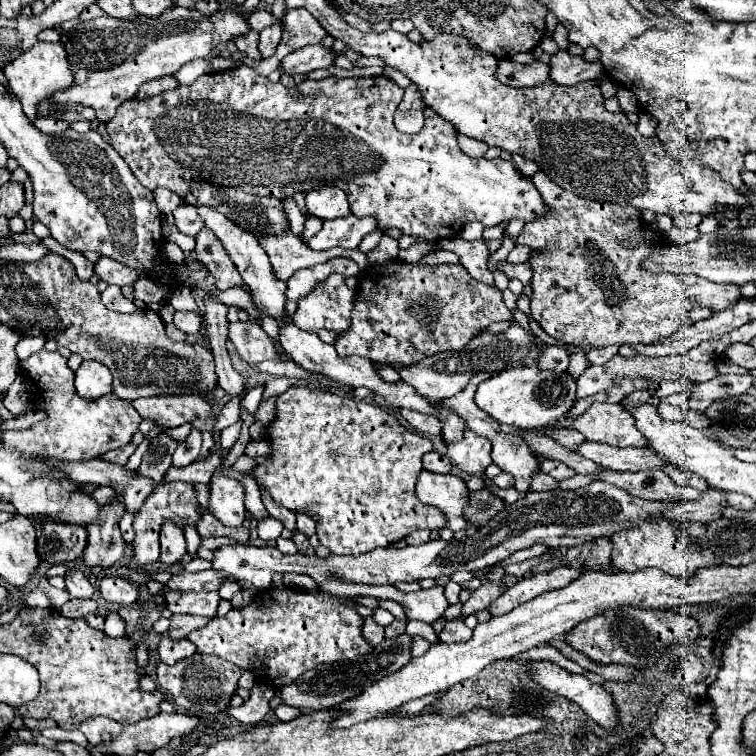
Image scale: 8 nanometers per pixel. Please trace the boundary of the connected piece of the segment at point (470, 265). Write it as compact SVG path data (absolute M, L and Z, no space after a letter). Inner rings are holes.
M454 236L450 240L440 240L438 242L442 250L450 250L454 254L460 256L460 264L476 278L476 280L488 285L493 285L493 275L488 270L486 262L488 262L488 248L484 244L484 240L474 240L474 242L466 242L460 236Z

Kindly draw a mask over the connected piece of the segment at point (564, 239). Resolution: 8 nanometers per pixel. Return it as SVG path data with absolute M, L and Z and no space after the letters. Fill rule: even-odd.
M536 172L532 182L552 210L544 218L524 224L518 236L518 244L540 250L540 254L530 258L534 268L530 312L548 336L576 346L568 366L574 378L588 366L586 356L582 356L582 346L586 344L598 348L612 344L652 344L664 336L672 336L680 326L690 324L688 312L692 308L724 310L740 300L738 286L734 284L714 284L698 276L654 276L644 272L640 262L668 240L656 236L650 244L638 246L636 250L618 244L626 236L642 236L644 222L640 220L638 208L578 198L556 186L544 172ZM682 298L688 300L690 308L682 308Z

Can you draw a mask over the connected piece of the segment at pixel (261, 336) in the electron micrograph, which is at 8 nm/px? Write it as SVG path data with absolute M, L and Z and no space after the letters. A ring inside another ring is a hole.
M254 320L234 322L228 326L228 338L238 348L238 354L250 362L264 362L264 360L280 360L282 348L276 348L276 342L262 330L262 326Z

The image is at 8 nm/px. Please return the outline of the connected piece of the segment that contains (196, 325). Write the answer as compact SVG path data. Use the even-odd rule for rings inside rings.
M184 310L184 312L174 312L174 320L172 320L172 322L174 322L176 328L182 330L184 334L194 336L194 334L200 332L202 314L200 314L200 312L188 312L188 310Z

